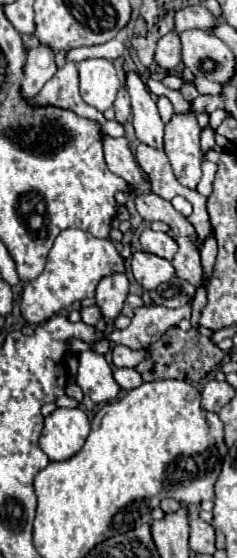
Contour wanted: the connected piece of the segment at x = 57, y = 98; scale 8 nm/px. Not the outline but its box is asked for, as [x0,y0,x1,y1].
[33,63,125,137]

